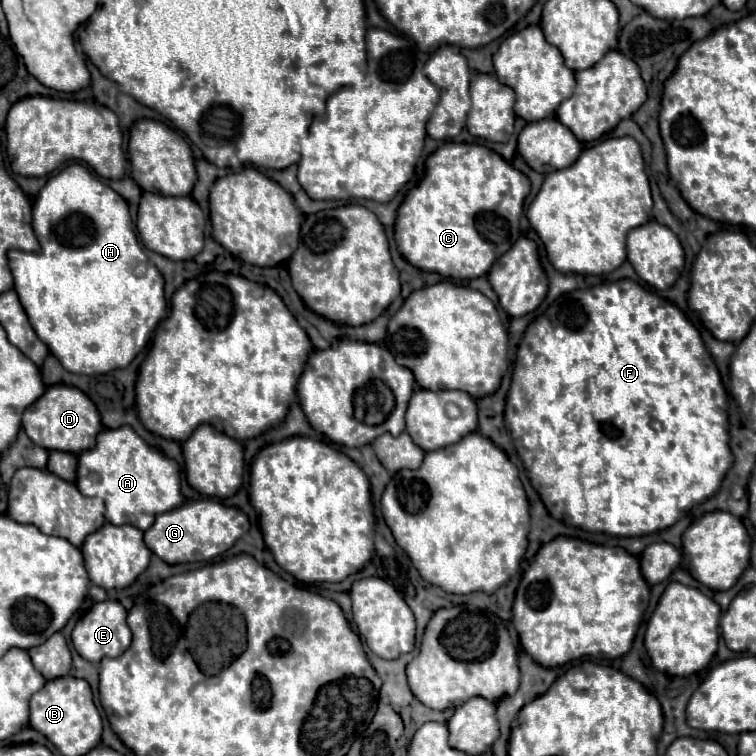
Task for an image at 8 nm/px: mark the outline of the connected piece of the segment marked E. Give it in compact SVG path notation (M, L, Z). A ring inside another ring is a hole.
M118 601L96 603L76 623L76 627L72 631L72 643L74 643L74 649L80 653L80 657L90 661L90 663L100 663L102 657L122 655L132 643L132 633L130 633L130 627L126 625L126 609Z

